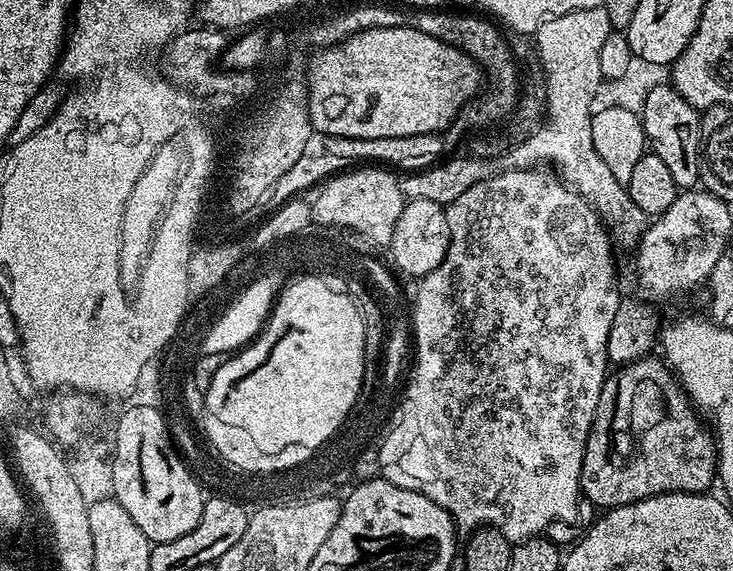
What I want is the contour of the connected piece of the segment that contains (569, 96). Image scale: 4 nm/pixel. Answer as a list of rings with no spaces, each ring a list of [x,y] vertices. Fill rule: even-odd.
[[[603,6],[574,10],[546,22],[534,34],[536,52],[540,55],[540,64],[544,67],[542,84],[546,88],[552,84],[552,107],[560,104],[572,104],[572,108],[584,108],[584,104],[594,104],[596,91],[602,83],[599,68],[602,46],[608,35],[614,31],[610,18]]]

